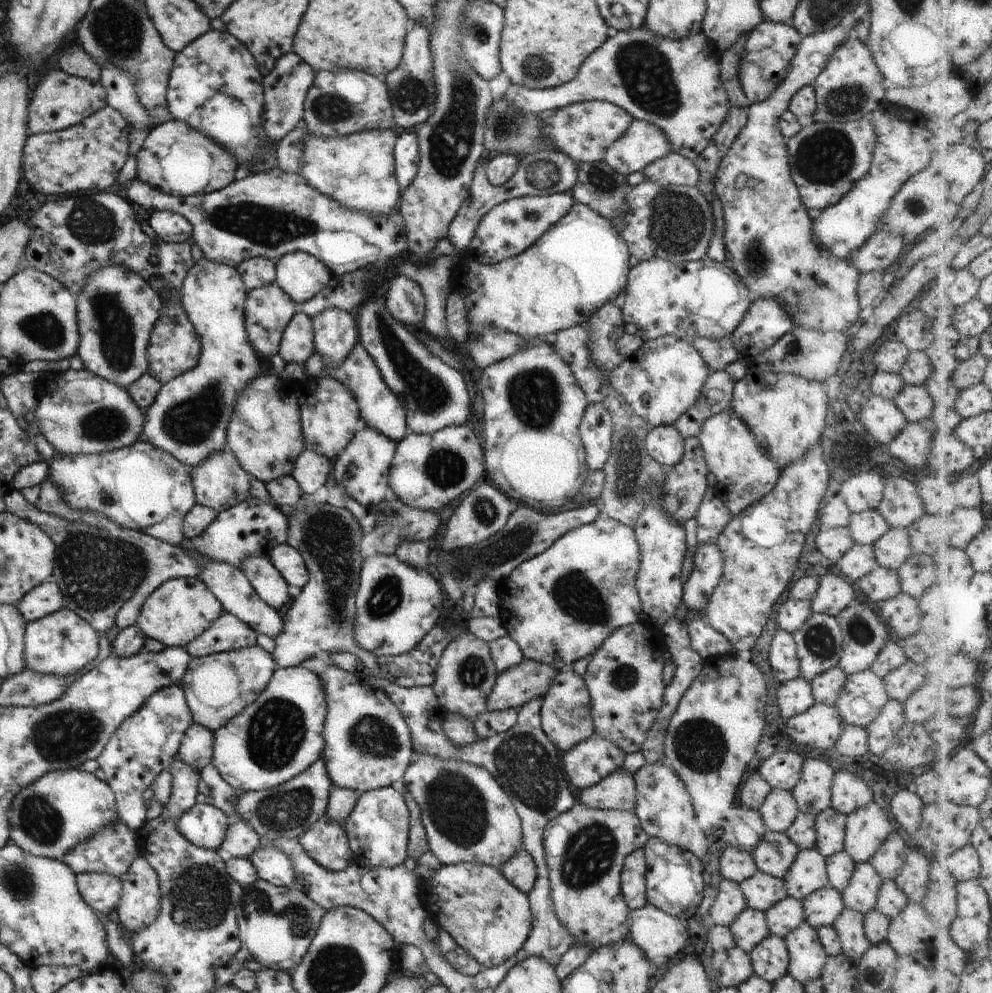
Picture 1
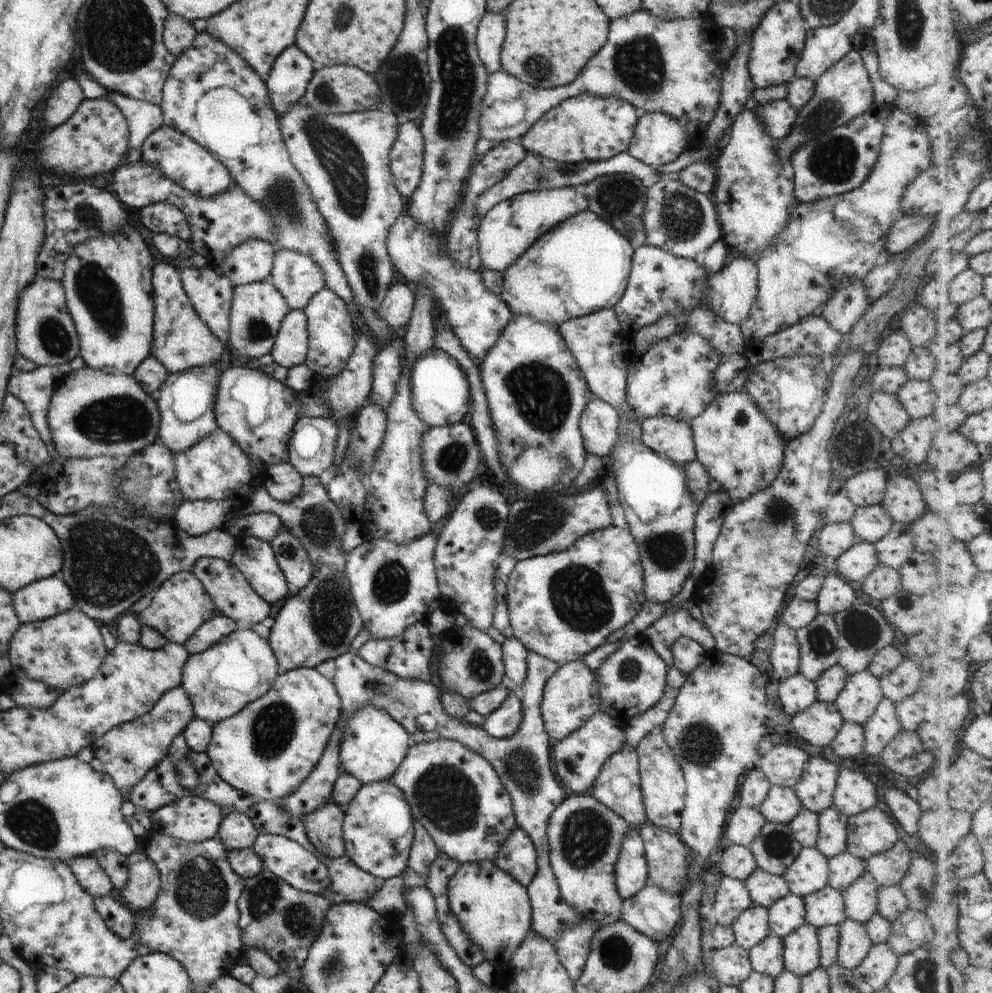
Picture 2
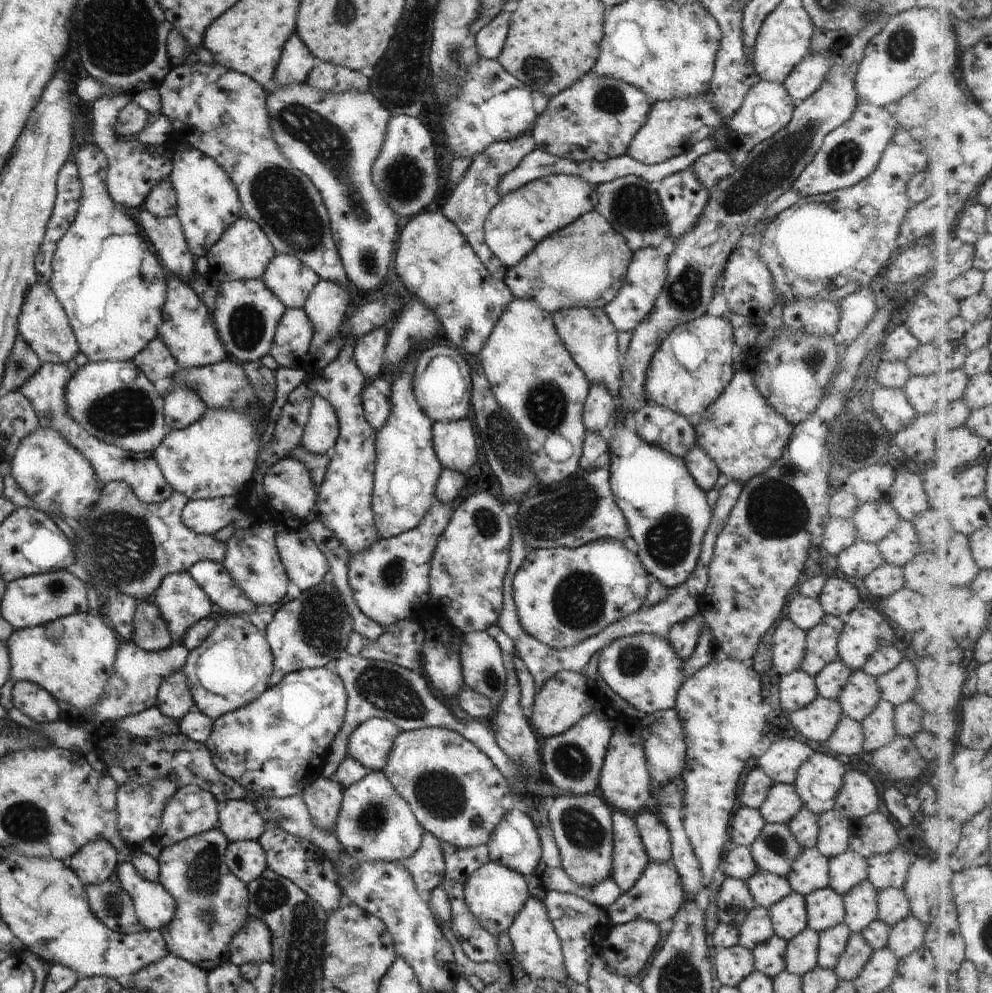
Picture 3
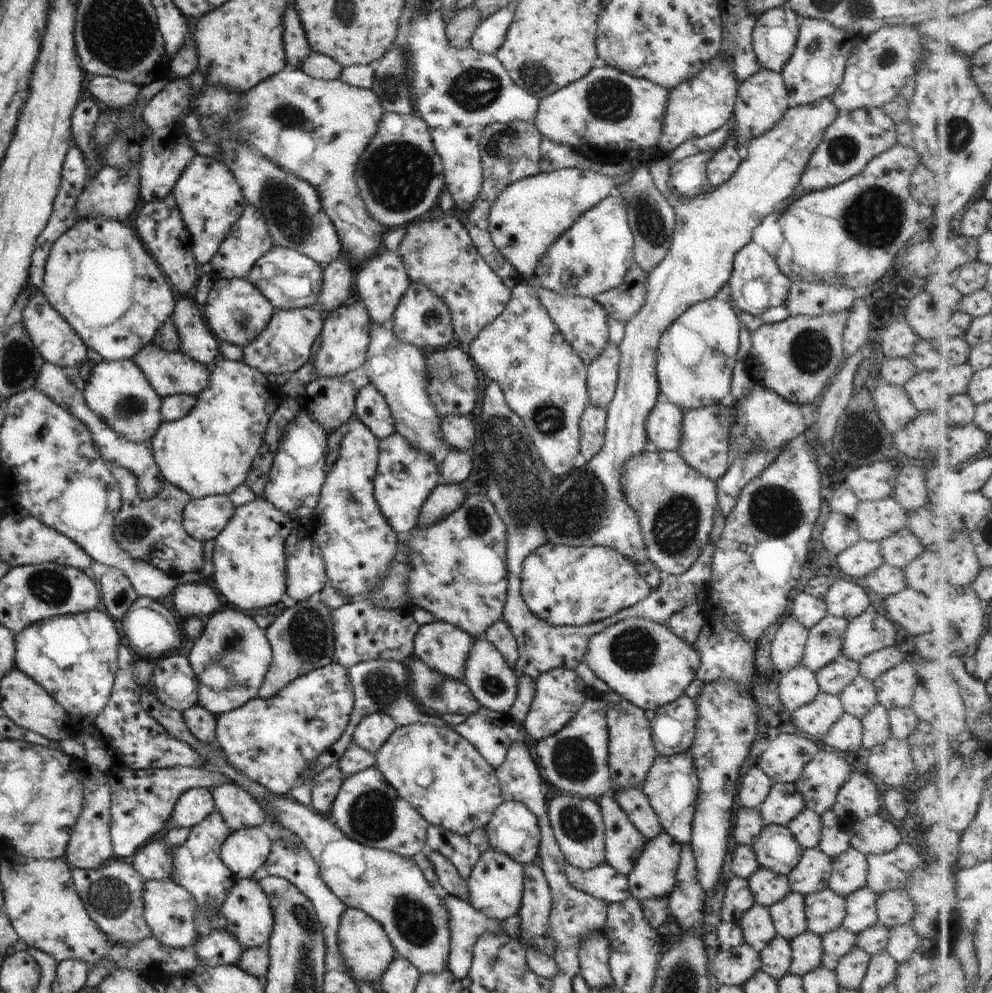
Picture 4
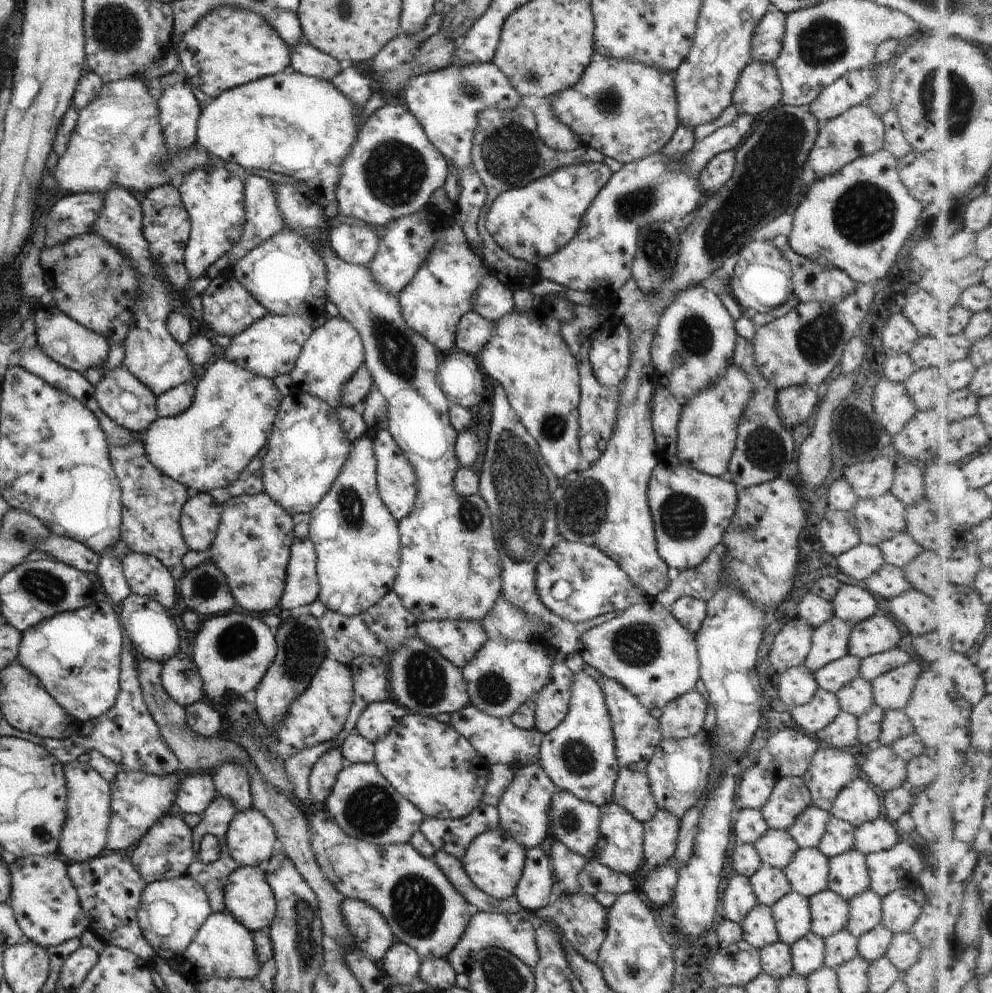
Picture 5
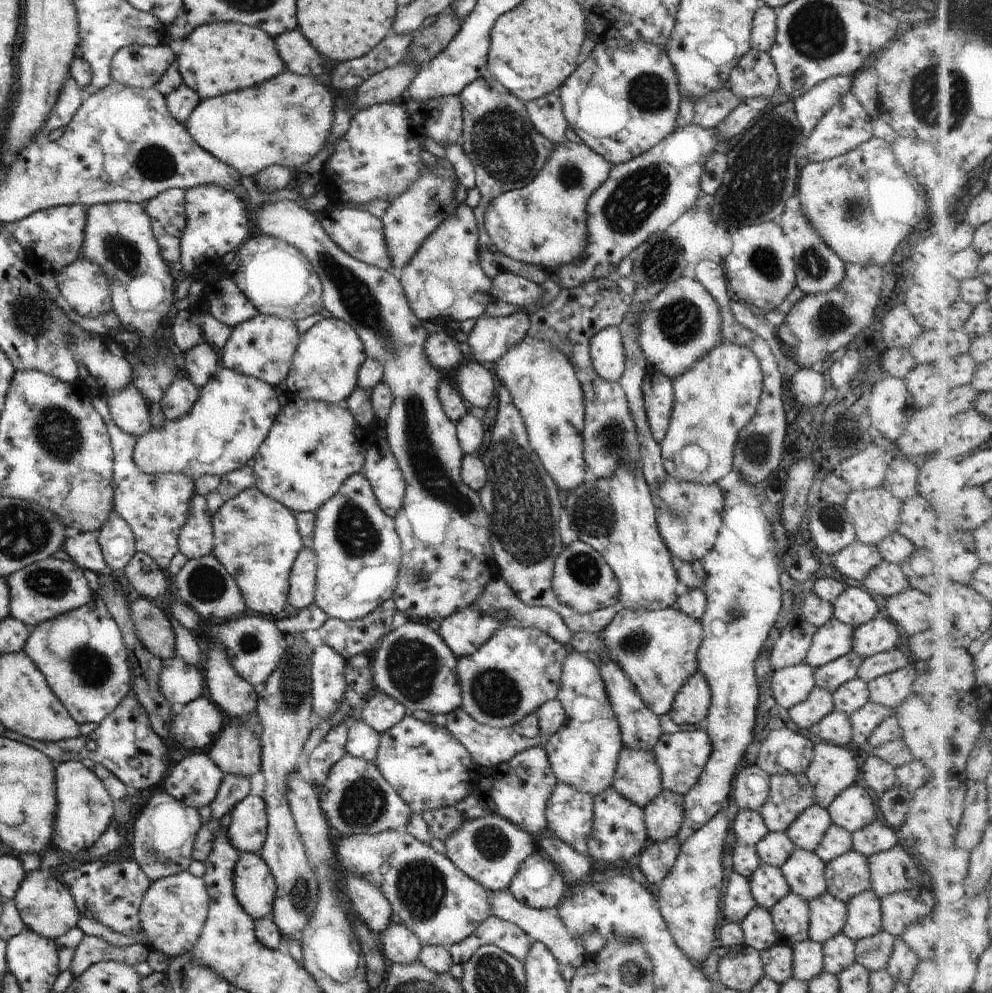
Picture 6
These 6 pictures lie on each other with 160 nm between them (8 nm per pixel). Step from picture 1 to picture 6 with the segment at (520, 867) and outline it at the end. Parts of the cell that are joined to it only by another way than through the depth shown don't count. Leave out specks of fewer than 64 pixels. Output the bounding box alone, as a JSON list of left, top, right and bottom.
[489,747,557,836]

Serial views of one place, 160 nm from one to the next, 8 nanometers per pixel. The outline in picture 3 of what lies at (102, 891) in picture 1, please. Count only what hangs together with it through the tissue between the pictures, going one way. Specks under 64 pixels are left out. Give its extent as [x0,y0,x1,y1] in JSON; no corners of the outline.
[66,840,120,884]

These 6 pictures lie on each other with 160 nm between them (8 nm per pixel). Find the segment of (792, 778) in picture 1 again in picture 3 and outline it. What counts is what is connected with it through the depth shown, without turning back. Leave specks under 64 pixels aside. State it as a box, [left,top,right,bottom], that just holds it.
[758,740,814,785]

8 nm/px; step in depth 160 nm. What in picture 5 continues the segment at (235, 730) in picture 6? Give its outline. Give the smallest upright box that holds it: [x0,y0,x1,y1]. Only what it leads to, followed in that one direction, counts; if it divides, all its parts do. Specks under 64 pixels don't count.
[210,762,253,813]

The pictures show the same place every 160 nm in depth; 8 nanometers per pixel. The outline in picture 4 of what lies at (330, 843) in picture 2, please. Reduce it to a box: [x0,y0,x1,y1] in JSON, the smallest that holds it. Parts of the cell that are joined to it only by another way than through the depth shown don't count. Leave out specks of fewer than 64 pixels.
[311,765,344,816]

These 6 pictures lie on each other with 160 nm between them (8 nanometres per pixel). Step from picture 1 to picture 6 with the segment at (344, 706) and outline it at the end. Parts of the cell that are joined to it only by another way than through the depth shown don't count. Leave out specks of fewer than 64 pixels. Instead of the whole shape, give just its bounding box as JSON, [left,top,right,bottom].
[360,691,406,735]

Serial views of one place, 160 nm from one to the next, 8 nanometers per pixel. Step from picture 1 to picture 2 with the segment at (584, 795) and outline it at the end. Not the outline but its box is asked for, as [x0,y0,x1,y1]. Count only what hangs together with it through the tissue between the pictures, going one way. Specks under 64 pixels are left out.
[589,744,647,830]

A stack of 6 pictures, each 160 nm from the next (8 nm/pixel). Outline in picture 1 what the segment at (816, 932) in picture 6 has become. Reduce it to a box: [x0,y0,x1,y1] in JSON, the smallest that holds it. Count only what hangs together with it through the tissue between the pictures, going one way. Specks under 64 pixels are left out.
[802,886,845,928]

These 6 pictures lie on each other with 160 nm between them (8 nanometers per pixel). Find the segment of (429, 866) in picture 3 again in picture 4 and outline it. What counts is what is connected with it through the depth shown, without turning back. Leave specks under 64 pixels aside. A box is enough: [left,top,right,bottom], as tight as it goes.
[427,852,468,900]

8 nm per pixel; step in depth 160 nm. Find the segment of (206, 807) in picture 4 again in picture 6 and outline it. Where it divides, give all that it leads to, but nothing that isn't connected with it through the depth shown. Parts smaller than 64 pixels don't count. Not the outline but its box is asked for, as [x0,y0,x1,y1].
[159,752,225,810]

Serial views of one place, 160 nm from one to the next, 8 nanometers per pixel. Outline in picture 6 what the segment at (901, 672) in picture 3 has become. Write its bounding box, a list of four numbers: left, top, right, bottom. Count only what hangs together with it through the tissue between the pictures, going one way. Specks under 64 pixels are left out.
[868,664,920,710]

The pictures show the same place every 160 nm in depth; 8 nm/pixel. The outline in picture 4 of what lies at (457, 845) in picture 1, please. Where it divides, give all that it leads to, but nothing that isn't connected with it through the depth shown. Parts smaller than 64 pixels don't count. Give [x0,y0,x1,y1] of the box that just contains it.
[375,723,504,836]

